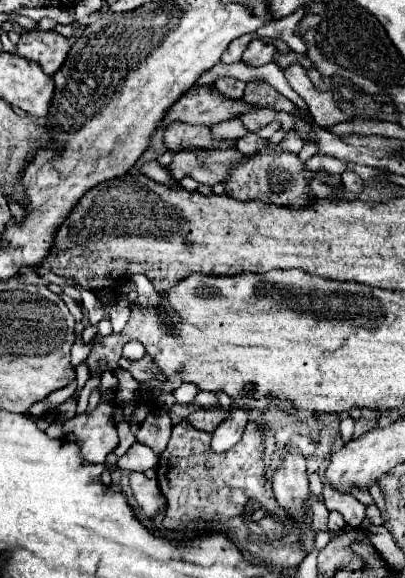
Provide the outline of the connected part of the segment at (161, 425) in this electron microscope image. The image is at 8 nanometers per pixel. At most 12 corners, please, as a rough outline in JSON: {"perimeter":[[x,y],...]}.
{"perimeter":[[151,411],[137,431],[137,441],[159,457],[173,423],[169,411]]}

